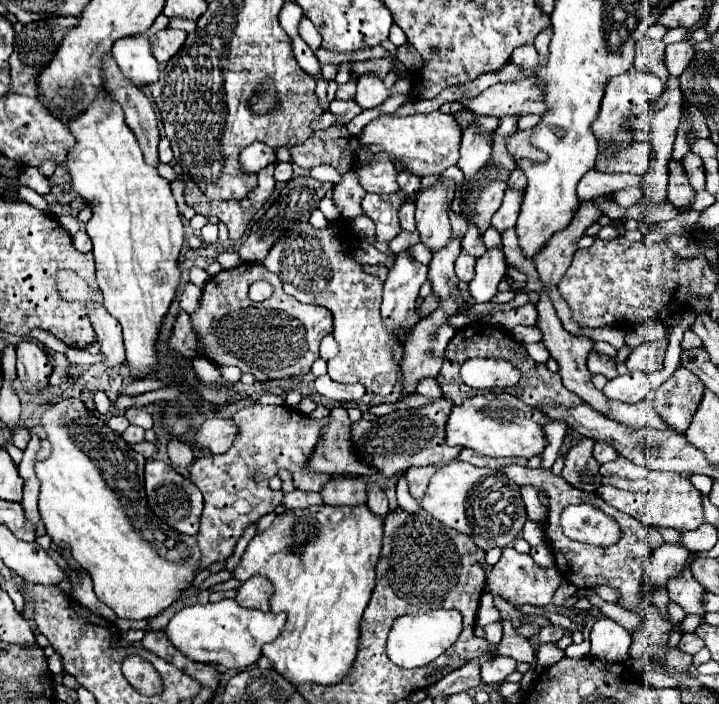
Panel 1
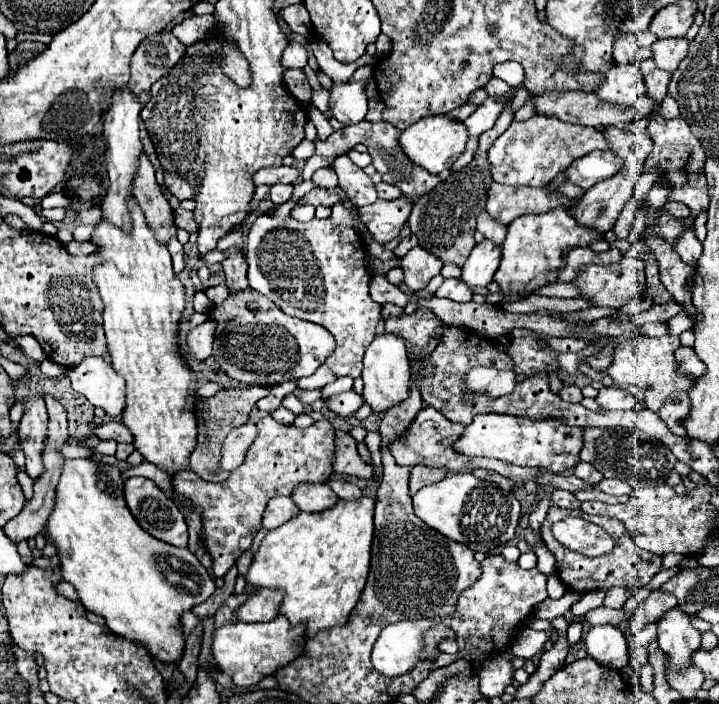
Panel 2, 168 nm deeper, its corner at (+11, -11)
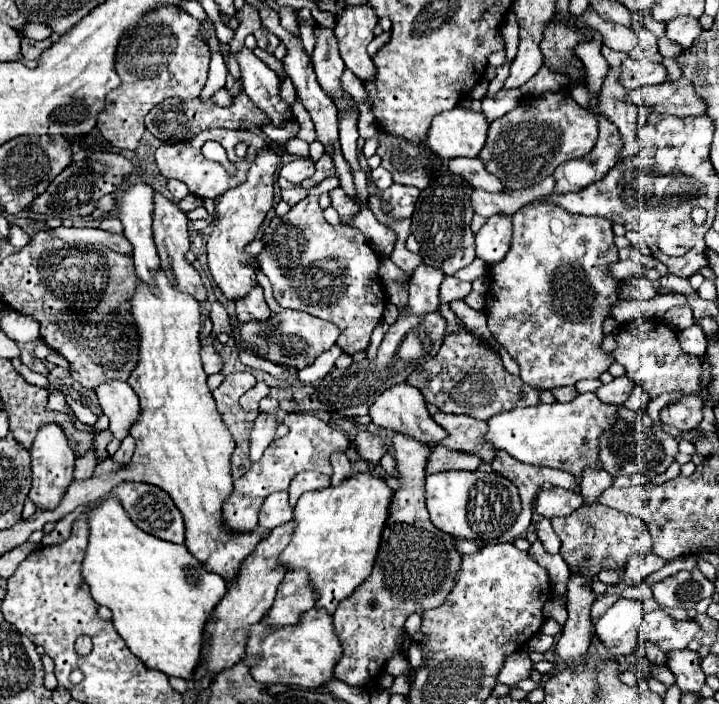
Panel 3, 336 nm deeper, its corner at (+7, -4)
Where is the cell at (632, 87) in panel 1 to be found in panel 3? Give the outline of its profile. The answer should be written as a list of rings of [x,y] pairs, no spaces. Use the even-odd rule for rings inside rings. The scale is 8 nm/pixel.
[[[627,58],[619,66],[619,82],[629,90],[647,86],[647,84],[659,84],[665,80],[667,80],[665,66],[655,64],[651,60]]]

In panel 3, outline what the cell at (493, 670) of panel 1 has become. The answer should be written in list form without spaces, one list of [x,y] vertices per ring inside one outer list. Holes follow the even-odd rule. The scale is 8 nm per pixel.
[[[525,648],[509,654],[503,662],[503,668],[497,674],[497,682],[507,684],[507,686],[515,686],[517,682],[529,678],[529,672],[533,670],[533,662],[527,654]]]

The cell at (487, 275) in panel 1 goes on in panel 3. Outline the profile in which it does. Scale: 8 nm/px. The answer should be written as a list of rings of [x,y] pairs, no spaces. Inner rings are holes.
[[[493,216],[475,234],[477,258],[485,264],[497,264],[505,258],[511,240],[511,216]]]

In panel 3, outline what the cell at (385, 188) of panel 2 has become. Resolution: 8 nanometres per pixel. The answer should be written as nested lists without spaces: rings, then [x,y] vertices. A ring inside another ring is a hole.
[[[383,166],[375,168],[375,170],[371,172],[371,176],[373,176],[373,182],[375,182],[375,186],[377,186],[379,190],[385,190],[385,188],[389,188],[389,186],[393,184],[391,174],[389,174],[389,172],[387,172]]]

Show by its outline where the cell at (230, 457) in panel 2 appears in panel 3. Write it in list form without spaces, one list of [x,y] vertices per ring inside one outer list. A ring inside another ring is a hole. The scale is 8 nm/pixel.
[[[261,412],[259,418],[253,422],[251,428],[251,438],[249,438],[249,448],[251,448],[251,462],[257,462],[261,458],[261,452],[265,452],[265,448],[273,442],[273,434],[275,434],[275,426],[277,420],[271,414]]]

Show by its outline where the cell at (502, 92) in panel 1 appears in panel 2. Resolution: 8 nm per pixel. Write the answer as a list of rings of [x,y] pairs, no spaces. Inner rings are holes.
[[[549,91],[541,97],[535,97],[535,105],[537,105],[537,113],[541,113],[541,115],[553,115],[553,117],[557,117],[561,121],[567,121],[567,123],[591,125],[591,127],[597,127],[597,129],[601,129],[603,125],[609,125],[609,123],[625,129],[631,121],[651,117],[659,109],[659,103],[649,95],[641,95],[631,107],[621,109],[619,105],[603,103],[597,97],[597,93],[585,93],[585,91]]]

